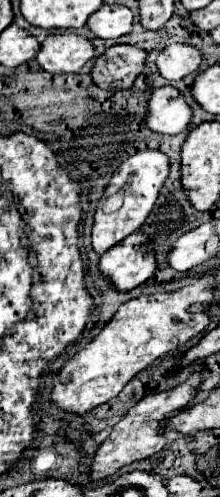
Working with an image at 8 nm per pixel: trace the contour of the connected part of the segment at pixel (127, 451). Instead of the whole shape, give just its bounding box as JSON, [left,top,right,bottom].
[91,371,203,481]

